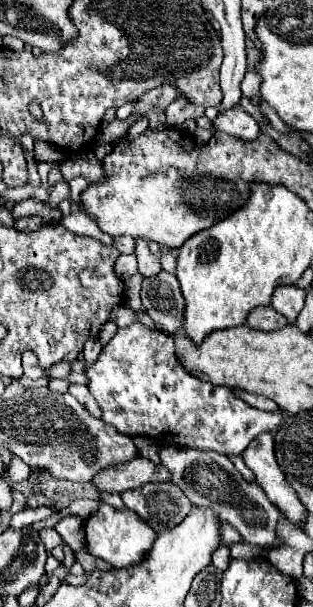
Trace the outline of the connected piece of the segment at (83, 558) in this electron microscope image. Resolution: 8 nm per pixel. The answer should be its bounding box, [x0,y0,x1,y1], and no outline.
[75,550,114,572]

